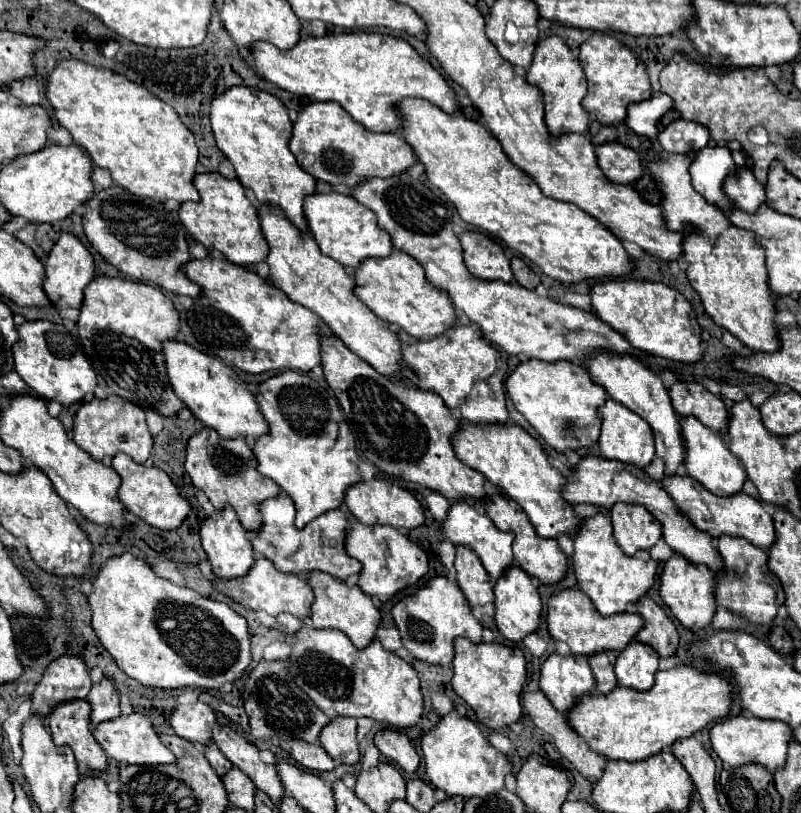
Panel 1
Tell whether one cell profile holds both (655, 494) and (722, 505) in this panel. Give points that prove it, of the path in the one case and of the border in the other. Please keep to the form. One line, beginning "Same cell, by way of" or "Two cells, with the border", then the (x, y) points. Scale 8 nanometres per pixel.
Two cells, with the border (661, 482), (666, 492), (672, 497), (672, 500), (690, 518), (694, 526), (698, 530), (713, 536), (715, 541)

